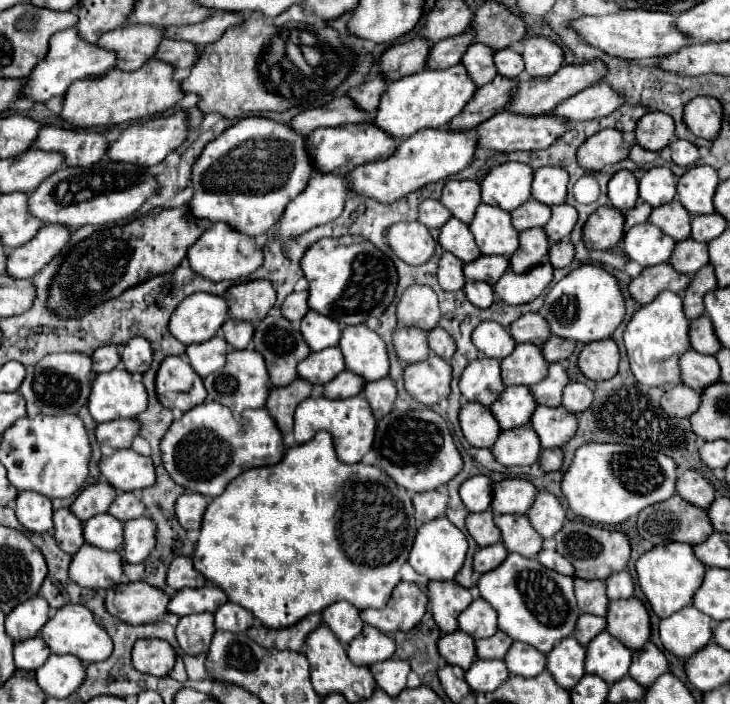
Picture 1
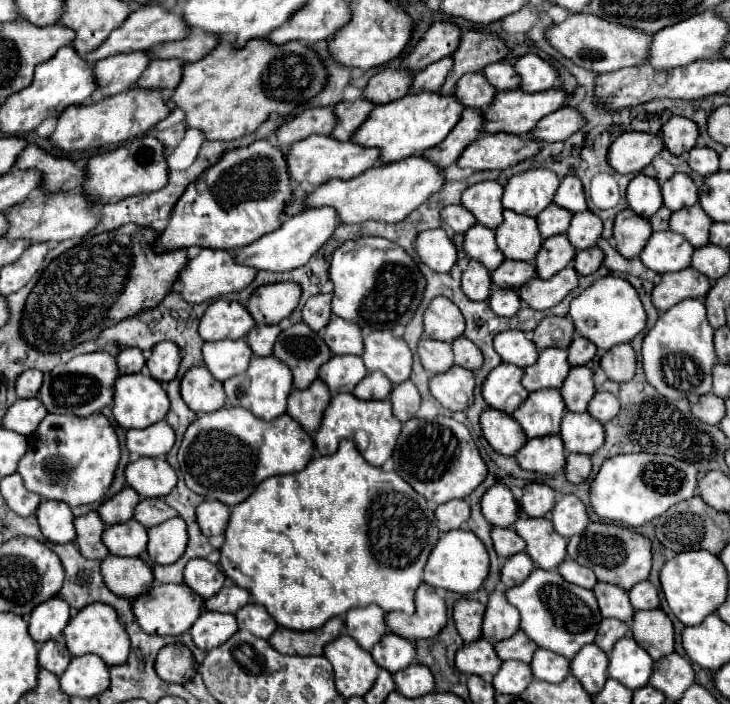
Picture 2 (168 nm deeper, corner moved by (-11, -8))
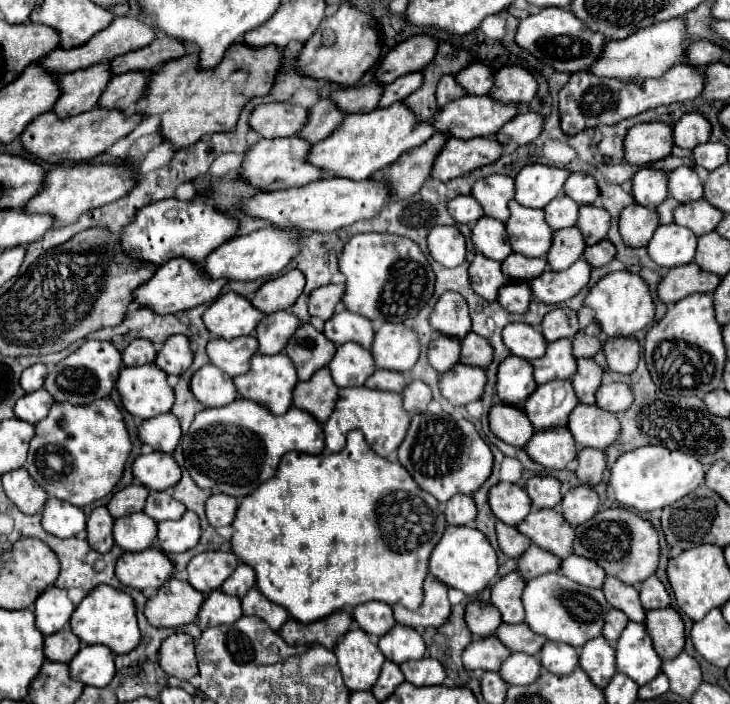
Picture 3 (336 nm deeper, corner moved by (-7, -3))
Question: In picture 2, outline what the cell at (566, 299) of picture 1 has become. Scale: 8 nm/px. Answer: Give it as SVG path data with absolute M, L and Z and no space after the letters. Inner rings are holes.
M618 276L598 278L592 286L580 292L570 302L568 318L574 322L574 330L580 336L588 338L592 344L596 344L600 350L610 350L616 344L630 342L646 326L646 312L636 290L630 282Z

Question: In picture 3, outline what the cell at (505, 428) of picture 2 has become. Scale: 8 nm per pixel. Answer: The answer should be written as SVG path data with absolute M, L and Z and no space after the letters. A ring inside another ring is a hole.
M496 403L492 407L490 429L496 437L514 447L524 447L534 433L532 423L528 421L528 417L524 417L524 409L506 403Z

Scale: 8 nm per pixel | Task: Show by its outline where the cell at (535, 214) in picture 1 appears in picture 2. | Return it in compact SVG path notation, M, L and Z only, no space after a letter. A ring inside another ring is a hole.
M550 204L548 208L544 208L538 216L536 216L536 222L538 222L538 230L542 234L542 238L548 238L548 236L556 236L556 234L562 234L566 232L568 224L570 224L570 218L572 218L572 212L556 206L556 204Z

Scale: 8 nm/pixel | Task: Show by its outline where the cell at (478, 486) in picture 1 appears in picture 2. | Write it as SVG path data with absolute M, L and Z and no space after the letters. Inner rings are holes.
M496 484L486 490L480 504L484 518L488 518L494 526L510 528L520 518L520 506L504 484Z

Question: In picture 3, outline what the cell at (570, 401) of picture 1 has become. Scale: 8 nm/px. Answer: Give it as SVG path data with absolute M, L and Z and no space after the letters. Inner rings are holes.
M610 383L610 385L600 385L598 393L596 393L596 405L612 411L612 413L620 413L624 409L628 409L632 405L634 397L632 397L632 389L628 383Z

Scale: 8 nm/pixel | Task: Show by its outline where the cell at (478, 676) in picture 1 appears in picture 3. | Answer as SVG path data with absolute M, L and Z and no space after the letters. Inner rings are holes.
M512 653L500 667L500 675L508 685L528 685L540 677L540 671L540 659L524 653Z

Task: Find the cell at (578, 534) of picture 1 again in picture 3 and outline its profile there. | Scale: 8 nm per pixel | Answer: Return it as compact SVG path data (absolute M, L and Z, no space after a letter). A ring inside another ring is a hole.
M614 507L598 511L590 521L576 527L574 553L598 563L602 569L606 569L606 575L612 575L626 585L636 585L654 575L658 569L660 545L658 533L648 519L630 509Z

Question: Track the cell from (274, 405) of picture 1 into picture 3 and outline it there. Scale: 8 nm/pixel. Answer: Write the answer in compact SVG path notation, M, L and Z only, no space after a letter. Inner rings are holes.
M318 369L310 381L300 381L294 389L294 405L312 413L320 423L324 423L338 401L338 387L332 381L330 369Z

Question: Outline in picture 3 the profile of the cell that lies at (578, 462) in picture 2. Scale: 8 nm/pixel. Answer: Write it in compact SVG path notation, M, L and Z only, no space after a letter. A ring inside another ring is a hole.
M580 449L578 451L578 469L576 475L586 485L598 485L606 471L606 453L598 449Z

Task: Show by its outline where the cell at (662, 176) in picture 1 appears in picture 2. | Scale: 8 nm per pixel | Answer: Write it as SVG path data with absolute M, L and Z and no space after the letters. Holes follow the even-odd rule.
M676 172L670 180L666 180L662 184L662 198L664 198L664 206L670 208L672 212L676 212L684 206L696 204L698 202L698 190L696 190L696 186L688 174Z

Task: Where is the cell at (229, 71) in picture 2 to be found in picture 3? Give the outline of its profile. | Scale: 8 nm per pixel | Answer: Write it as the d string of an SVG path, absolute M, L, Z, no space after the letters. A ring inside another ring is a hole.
M234 43L214 69L200 69L198 55L194 53L166 61L160 71L150 75L148 93L136 103L134 113L146 117L160 115L160 133L164 141L168 141L174 151L184 149L200 141L204 135L232 131L242 107L252 97L270 93L280 71L280 59L280 49L252 49L244 43Z

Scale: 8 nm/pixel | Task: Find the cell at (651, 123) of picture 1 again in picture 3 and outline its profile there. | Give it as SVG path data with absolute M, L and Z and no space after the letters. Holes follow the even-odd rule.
M686 113L674 125L674 143L682 149L694 149L696 145L706 143L710 139L710 133L712 133L712 125L704 115Z

